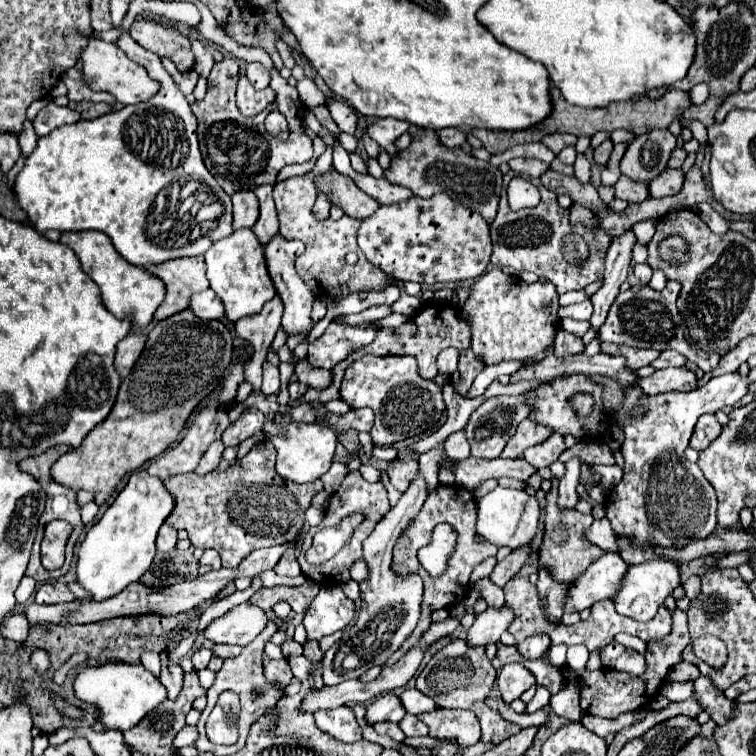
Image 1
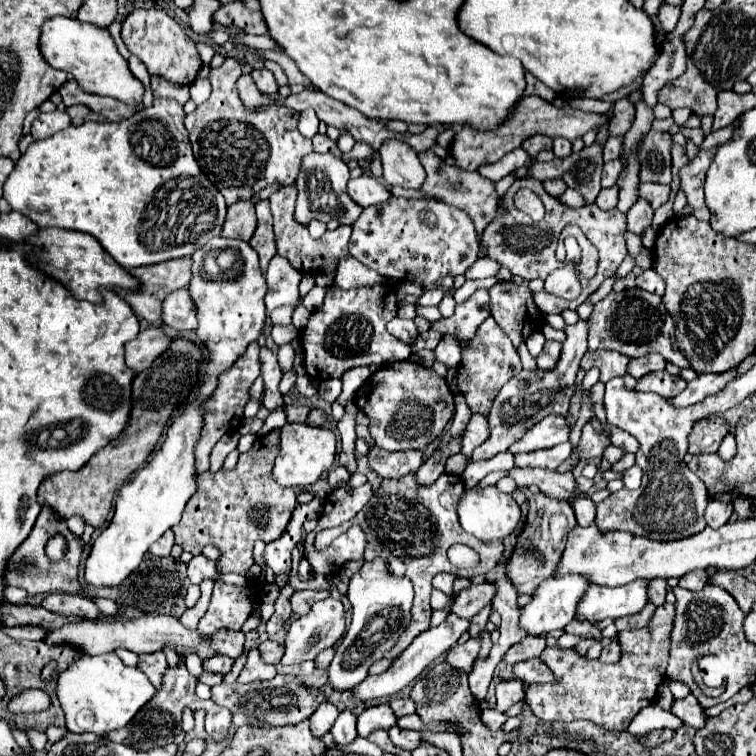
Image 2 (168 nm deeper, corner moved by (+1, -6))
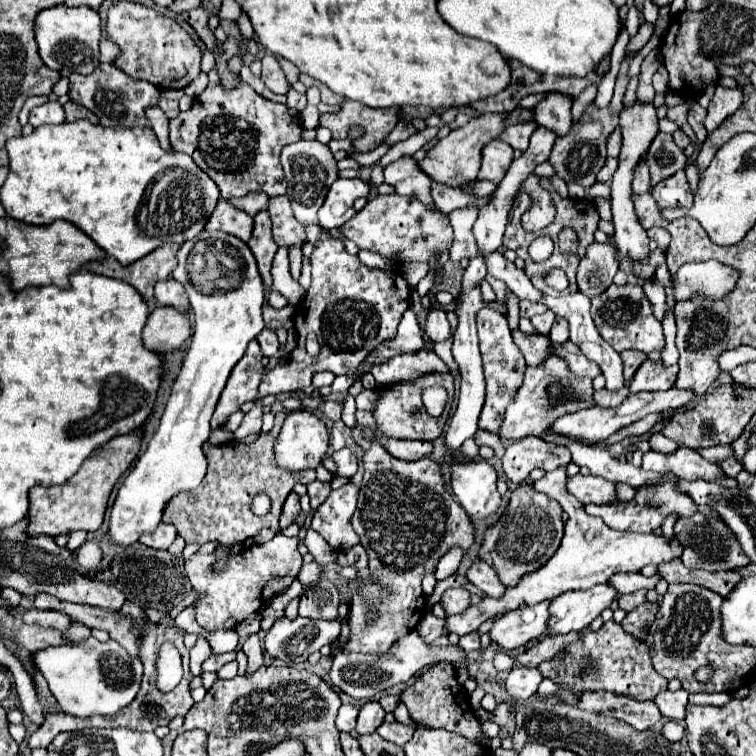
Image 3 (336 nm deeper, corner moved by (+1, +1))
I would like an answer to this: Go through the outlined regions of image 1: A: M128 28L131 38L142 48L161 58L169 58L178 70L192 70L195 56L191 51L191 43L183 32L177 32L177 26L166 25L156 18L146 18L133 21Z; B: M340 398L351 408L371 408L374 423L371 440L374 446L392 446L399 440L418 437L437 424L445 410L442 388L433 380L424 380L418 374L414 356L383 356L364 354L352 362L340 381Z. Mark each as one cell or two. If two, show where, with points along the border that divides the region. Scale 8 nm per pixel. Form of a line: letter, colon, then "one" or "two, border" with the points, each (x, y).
A: one
B: one

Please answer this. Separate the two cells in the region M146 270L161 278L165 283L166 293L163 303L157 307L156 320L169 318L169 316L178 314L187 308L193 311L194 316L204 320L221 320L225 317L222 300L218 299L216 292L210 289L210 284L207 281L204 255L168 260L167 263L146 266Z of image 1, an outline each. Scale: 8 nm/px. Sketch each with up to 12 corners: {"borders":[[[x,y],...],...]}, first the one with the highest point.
{"borders":[[[204,255],[146,266],[165,283],[158,321],[210,289]],[[212,289],[190,297],[190,311],[204,320],[221,320],[225,307]]]}

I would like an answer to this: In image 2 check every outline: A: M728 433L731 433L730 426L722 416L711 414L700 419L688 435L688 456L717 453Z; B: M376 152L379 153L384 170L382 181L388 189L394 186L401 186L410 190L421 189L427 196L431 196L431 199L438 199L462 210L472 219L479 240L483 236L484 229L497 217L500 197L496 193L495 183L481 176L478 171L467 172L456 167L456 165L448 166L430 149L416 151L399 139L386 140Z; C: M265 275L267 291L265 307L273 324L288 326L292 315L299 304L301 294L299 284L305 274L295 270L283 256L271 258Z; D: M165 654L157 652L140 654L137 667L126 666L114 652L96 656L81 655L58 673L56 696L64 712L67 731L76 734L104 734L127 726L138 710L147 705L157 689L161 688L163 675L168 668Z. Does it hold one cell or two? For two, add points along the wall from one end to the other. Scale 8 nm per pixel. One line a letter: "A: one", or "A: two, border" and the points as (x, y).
A: one
B: two, border (419, 151), (417, 157), (426, 174), (421, 188)
C: two, border (295, 306), (293, 304), (279, 305), (268, 312)
D: two, border (136, 667), (147, 678), (156, 689)

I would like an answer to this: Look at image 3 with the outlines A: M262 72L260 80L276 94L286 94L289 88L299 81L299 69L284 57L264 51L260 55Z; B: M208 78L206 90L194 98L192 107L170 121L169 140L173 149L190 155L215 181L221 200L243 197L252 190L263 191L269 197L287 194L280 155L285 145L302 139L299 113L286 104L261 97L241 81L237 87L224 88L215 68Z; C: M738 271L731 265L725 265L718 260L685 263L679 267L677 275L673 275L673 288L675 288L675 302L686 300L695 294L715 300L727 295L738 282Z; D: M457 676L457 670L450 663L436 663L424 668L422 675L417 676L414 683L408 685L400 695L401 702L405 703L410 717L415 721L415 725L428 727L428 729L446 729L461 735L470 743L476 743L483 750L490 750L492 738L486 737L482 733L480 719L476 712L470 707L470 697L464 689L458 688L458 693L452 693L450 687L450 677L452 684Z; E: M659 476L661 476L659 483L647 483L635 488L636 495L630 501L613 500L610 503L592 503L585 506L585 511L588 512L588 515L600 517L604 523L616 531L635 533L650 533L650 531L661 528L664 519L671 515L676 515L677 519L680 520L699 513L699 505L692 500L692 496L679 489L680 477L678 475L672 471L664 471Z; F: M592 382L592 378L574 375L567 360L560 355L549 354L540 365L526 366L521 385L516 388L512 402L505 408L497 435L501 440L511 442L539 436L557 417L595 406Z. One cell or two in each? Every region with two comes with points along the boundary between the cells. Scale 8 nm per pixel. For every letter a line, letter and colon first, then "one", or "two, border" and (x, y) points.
A: two, border (277, 56), (276, 60), (285, 79), (291, 85)
B: one
C: one
D: one
E: one
F: one

